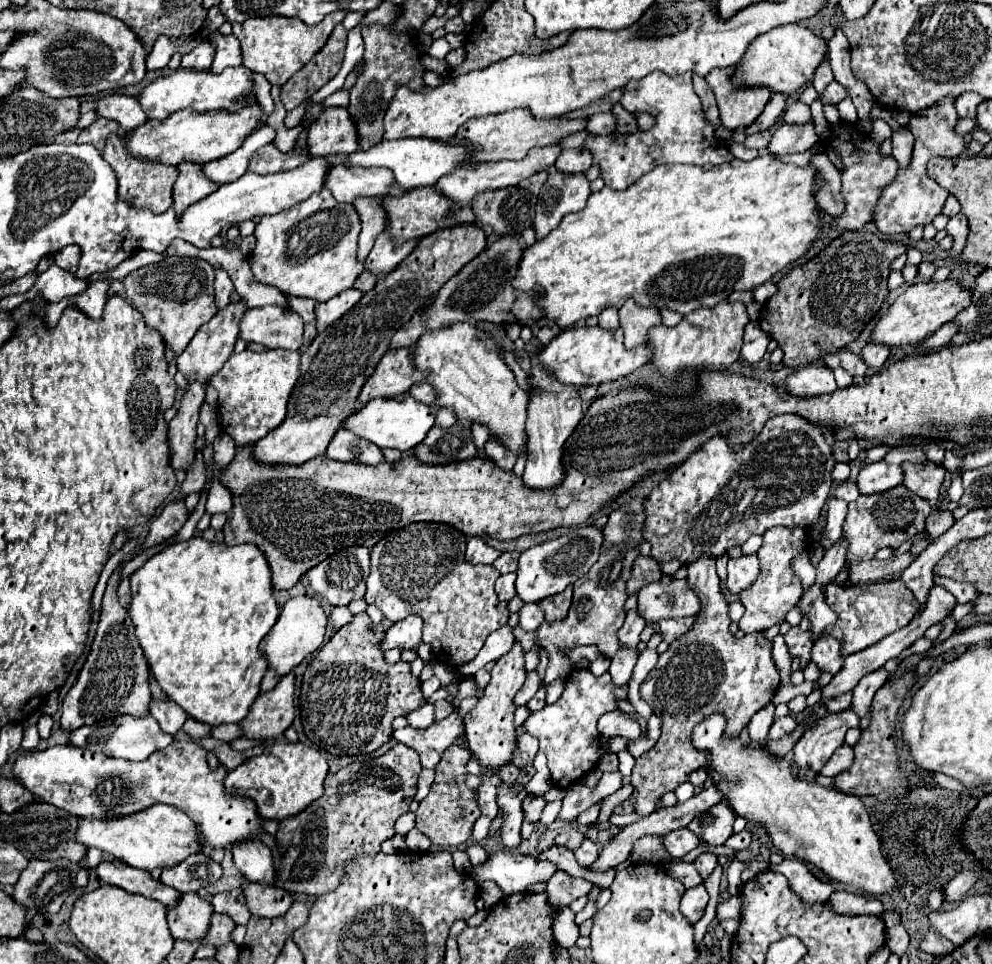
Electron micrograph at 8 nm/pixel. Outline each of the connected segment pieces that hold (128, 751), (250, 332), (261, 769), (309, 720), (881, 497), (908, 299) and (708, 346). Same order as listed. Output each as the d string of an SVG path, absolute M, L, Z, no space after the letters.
M148 714L144 718L132 718L132 716L118 716L110 718L106 722L96 722L92 726L82 726L78 730L68 732L68 744L78 746L82 750L100 752L112 758L126 758L126 760L146 760L150 754L166 748L174 738L170 734L164 734L158 726L158 722Z
M266 306L246 310L240 322L240 338L258 342L268 348L298 350L302 346L304 322L284 306Z
M280 742L274 744L268 752L254 756L232 770L226 778L226 790L256 800L262 818L282 820L302 812L310 802L322 796L326 774L328 762L316 747L302 742Z
M366 614L352 616L352 622L342 626L314 656L314 660L306 666L304 680L300 686L298 702L300 702L300 714L302 714L302 726L304 734L322 750L342 756L342 754L368 754L380 748L384 742L392 736L392 720L396 716L404 716L418 706L422 706L426 700L420 692L420 682L410 674L408 662L388 664L384 660L382 650L378 648L378 642L382 640L382 628L372 626L370 618Z
M904 484L894 486L892 490L860 496L856 502L848 504L848 514L844 520L844 540L846 540L846 560L850 564L872 560L874 554L884 546L898 548L904 540L912 538L916 532L924 532L926 516L930 514L930 504L906 490Z
M954 280L912 284L896 298L896 302L890 306L890 310L880 318L880 322L876 324L876 328L870 334L870 342L884 344L890 348L918 344L926 336L936 332L944 322L950 322L968 304L970 304L970 292L962 286L958 286Z
M720 302L714 308L698 308L682 318L674 328L654 326L648 330L648 344L652 346L650 366L664 380L674 382L678 370L722 370L738 360L742 348L744 326L748 324L746 306L740 302Z

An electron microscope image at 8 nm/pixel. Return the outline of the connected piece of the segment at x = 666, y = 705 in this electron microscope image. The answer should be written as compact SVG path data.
M698 558L696 562L688 564L688 584L698 594L700 604L702 604L702 608L696 616L696 622L686 634L682 634L680 638L670 642L670 648L664 654L660 654L658 664L654 666L654 670L648 674L648 678L640 686L642 700L652 708L654 714L664 718L662 734L660 734L658 742L646 754L636 758L636 766L632 770L632 786L636 790L636 794L634 794L636 796L636 812L642 816L648 816L654 812L656 798L674 790L678 784L686 782L690 772L704 768L708 764L710 750L698 750L692 742L692 730L698 722L702 722L710 714L722 714L728 722L726 730L722 734L722 742L732 742L740 736L742 728L750 722L750 718L760 708L770 704L770 700L774 698L774 692L780 686L780 676L778 676L778 670L770 656L772 642L762 632L746 634L742 638L736 638L730 632L728 602L720 588L720 578L714 568L714 558Z

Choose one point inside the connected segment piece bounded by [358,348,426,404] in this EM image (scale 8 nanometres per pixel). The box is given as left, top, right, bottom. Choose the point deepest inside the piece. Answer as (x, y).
(395, 374)

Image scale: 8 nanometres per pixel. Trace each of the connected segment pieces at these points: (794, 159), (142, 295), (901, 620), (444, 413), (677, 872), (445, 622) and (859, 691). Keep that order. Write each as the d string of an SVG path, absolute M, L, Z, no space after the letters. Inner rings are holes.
M804 152L804 154L790 154L790 156L776 156L780 162L790 162L790 164L796 164L796 166L808 166L810 164L810 154Z
M170 256L162 262L142 266L130 272L124 280L126 298L132 302L136 310L144 316L146 326L156 330L168 348L172 348L174 358L168 364L168 372L174 376L178 372L176 358L182 350L190 344L194 334L200 326L204 326L214 314L214 268L200 258L184 258L184 256Z
M900 580L854 584L846 588L832 582L826 586L826 600L830 608L838 614L838 620L832 626L831 634L840 640L842 656L850 656L858 650L864 650L880 642L884 636L904 628L916 616L918 610L918 602L914 594L908 588L904 588Z
M436 410L436 426L442 426L442 428L450 428L452 424L456 424L456 416L450 412L450 410Z
M672 860L668 864L668 874L676 880L680 880L686 888L698 886L702 882L702 876L698 874L698 870L694 868L694 864L686 864L682 860Z
M416 522L398 532L384 536L370 552L370 576L366 580L364 600L376 604L390 622L416 614L424 620L424 642L434 650L434 658L448 668L460 668L476 658L484 640L494 630L502 628L510 616L508 604L500 602L494 592L494 582L500 572L494 566L474 566L464 560L466 536L448 524Z
M878 668L876 672L866 674L866 676L858 682L858 686L854 688L852 710L854 710L860 718L868 712L868 708L870 708L870 704L872 704L872 698L874 698L874 694L876 694L876 690L886 682L886 678L888 678L888 672L886 672L884 668Z

